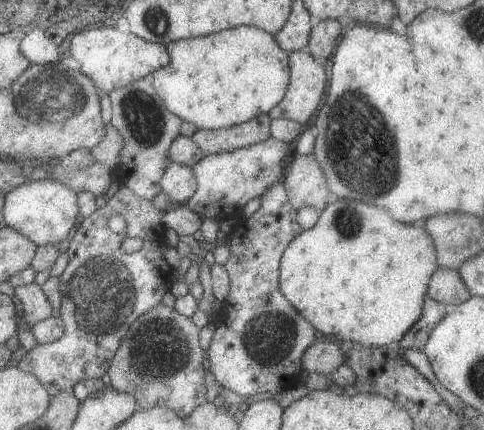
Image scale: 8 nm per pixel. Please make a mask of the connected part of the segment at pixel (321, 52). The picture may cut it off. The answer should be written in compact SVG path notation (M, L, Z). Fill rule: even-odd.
M320 20L318 25L311 29L309 53L319 61L324 62L336 51L340 31L342 29L338 20Z

